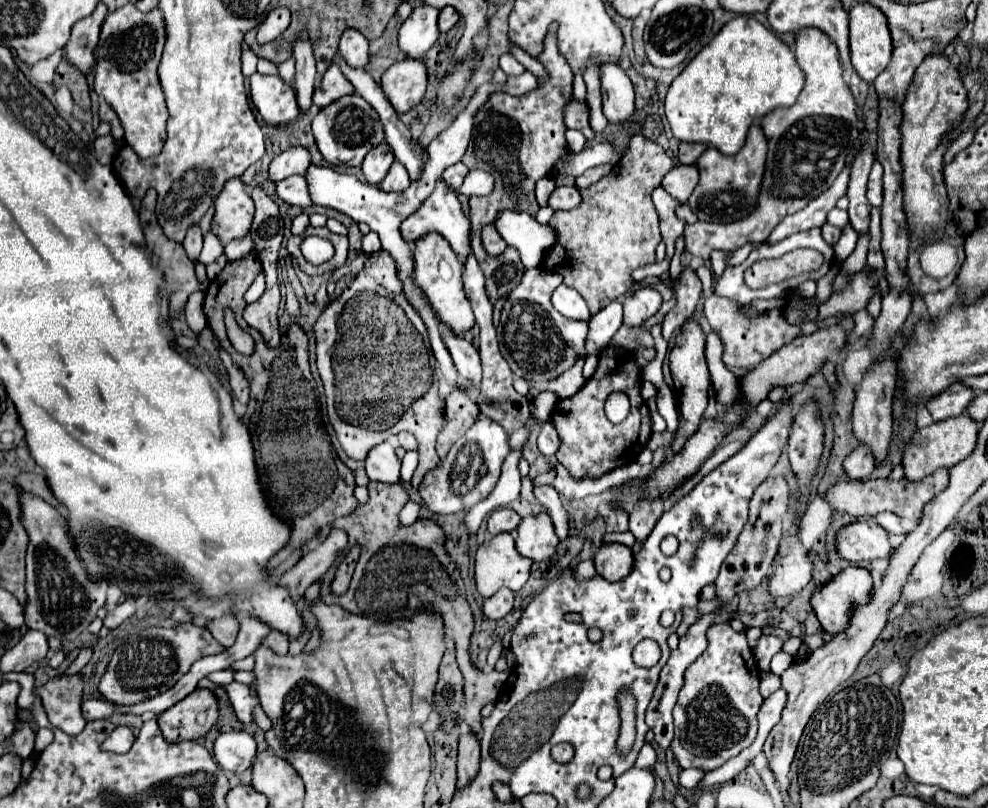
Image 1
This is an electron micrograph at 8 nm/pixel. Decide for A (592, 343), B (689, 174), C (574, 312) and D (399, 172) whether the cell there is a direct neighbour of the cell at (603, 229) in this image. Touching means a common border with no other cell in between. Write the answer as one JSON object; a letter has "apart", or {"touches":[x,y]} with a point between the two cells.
{"A":{"touches":[603,304]},"B":{"touches":[666,173]},"C":{"touches":[580,295]},"D":"apart"}

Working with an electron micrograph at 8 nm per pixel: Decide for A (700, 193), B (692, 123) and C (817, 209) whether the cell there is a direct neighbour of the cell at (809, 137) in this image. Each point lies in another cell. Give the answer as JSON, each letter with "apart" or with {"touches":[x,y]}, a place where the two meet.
{"A":{"touches":[760,190]},"B":{"touches":[798,94]},"C":{"touches":[807,203]}}

